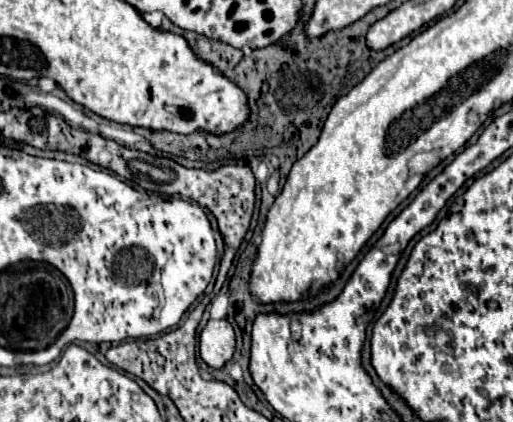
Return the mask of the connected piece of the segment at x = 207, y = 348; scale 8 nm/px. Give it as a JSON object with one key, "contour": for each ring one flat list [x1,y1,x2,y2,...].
{"contour":[[209,320,199,336,199,354,211,368,221,368,233,358,235,332,227,320]]}

